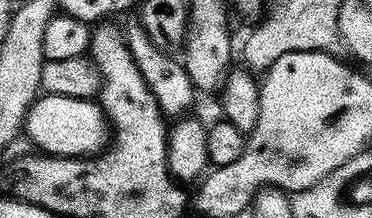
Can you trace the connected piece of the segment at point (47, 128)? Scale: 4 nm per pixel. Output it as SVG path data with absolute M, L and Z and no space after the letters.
M41 94L24 116L23 134L33 143L33 148L46 155L91 157L103 150L110 139L110 124L104 118L99 102L92 99L75 99L61 95Z

